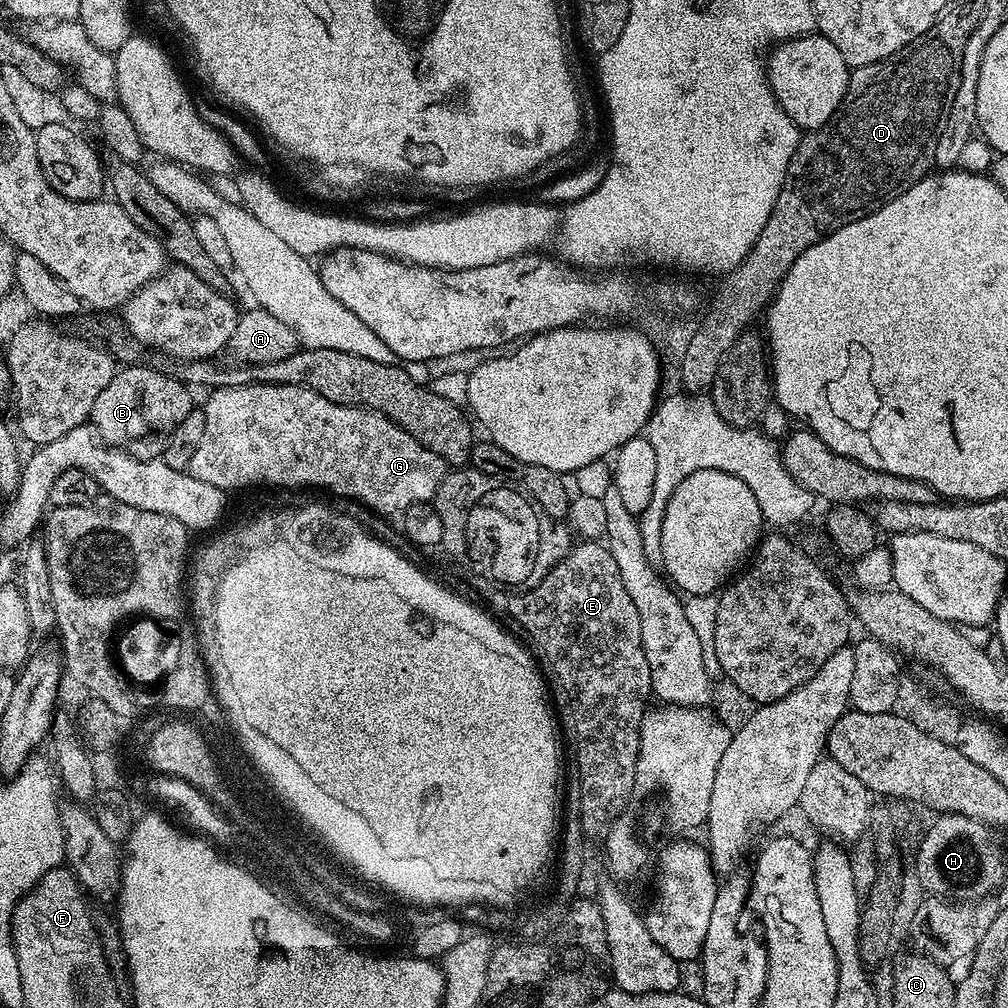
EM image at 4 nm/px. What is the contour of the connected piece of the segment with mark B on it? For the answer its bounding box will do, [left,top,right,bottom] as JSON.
[90,366,194,458]

